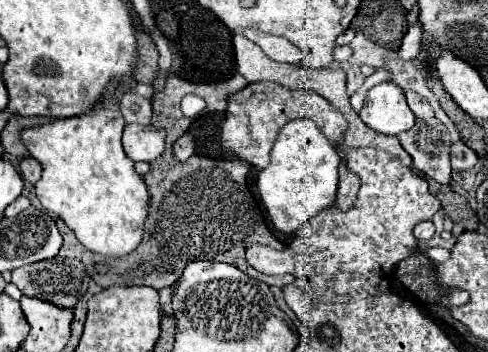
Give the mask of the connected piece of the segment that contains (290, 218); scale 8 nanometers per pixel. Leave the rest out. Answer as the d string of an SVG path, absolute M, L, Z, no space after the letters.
M307 118L291 120L281 132L271 150L271 164L259 172L257 188L269 212L275 230L295 234L315 214L335 202L341 158L331 148L323 132Z

